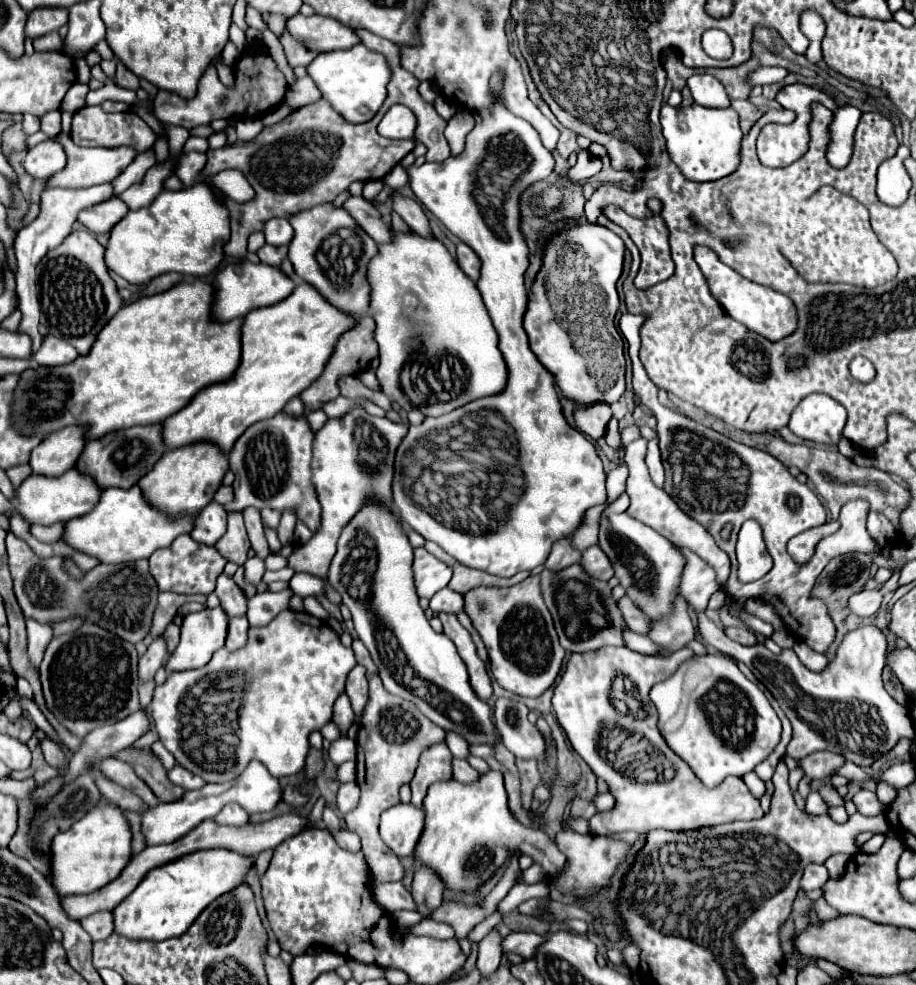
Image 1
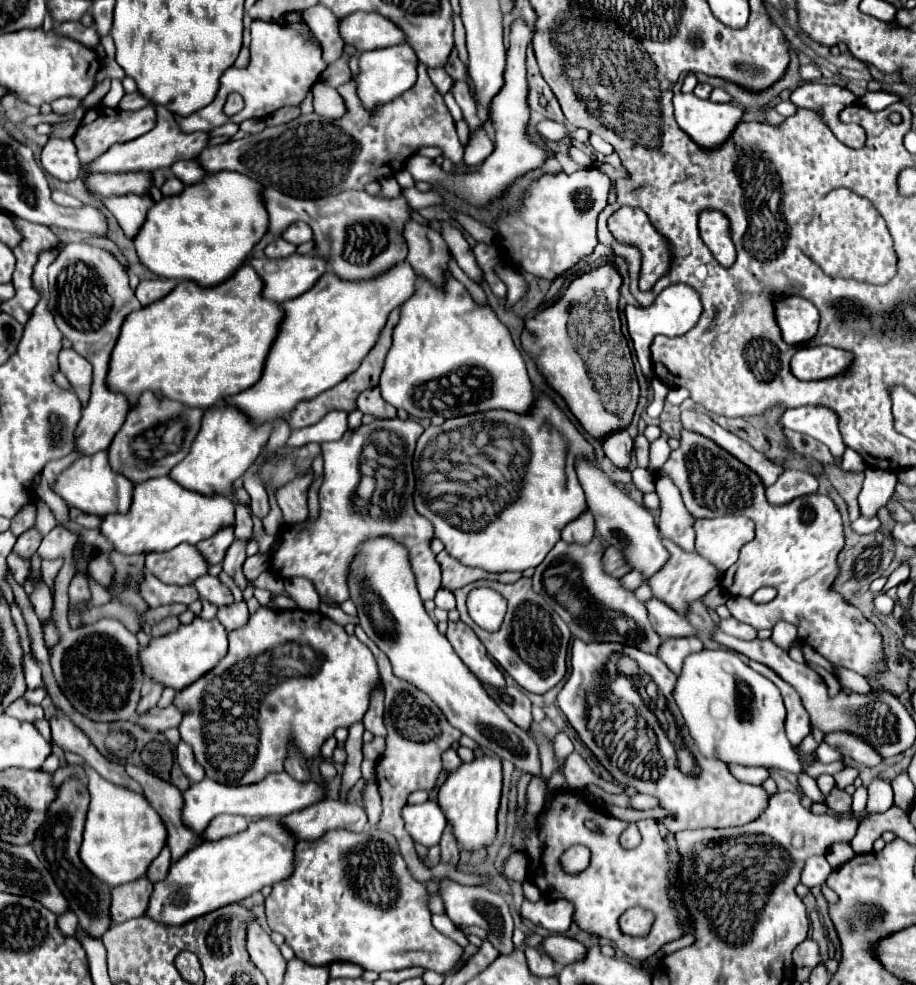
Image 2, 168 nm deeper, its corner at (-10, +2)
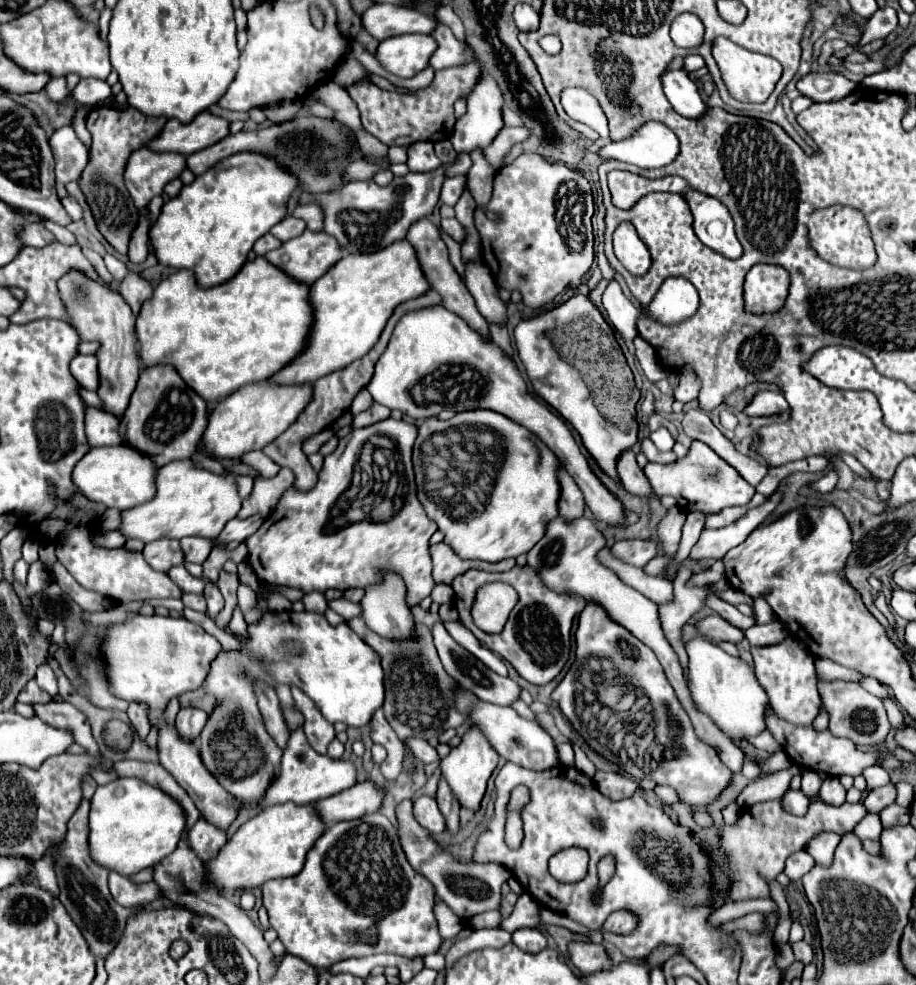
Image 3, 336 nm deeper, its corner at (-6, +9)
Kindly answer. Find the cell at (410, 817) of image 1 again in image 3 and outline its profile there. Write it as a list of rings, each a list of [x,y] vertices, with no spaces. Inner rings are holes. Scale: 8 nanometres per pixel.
[[[420,796],[414,800],[414,818],[422,828],[426,828],[430,834],[444,832],[444,818],[438,810],[438,804],[430,796]]]

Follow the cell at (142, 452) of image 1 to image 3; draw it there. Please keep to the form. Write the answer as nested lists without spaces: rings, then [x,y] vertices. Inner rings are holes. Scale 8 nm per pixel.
[[[158,364],[152,368],[144,368],[140,372],[138,386],[136,386],[136,390],[130,398],[130,406],[124,412],[120,422],[122,422],[124,444],[138,450],[144,456],[148,456],[156,466],[164,466],[164,464],[174,462],[174,460],[190,460],[192,454],[198,450],[200,436],[208,424],[208,406],[194,390],[190,390],[184,384],[184,380],[178,376],[178,372],[172,366]]]

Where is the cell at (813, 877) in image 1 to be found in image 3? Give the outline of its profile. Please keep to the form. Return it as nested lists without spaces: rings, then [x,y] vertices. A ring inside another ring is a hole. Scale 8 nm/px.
[[[800,850],[800,852],[794,852],[788,860],[786,860],[786,868],[784,872],[788,874],[790,880],[802,880],[804,874],[808,874],[808,870],[816,864],[816,860],[806,852],[806,850]]]

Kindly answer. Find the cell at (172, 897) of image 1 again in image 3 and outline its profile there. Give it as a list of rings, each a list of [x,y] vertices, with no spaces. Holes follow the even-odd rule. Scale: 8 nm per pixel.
[[[276,804],[258,812],[246,824],[242,824],[236,834],[218,850],[218,854],[204,862],[206,878],[212,886],[220,890],[248,890],[262,886],[266,880],[294,876],[302,870],[306,852],[322,836],[328,826],[314,814],[314,806],[296,804]]]

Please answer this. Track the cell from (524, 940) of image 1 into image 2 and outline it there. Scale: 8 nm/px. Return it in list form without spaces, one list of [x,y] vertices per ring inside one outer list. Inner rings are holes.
[[[550,935],[550,937],[546,937],[544,939],[544,951],[560,967],[582,961],[582,957],[586,957],[586,947],[580,941],[570,939],[566,935]]]

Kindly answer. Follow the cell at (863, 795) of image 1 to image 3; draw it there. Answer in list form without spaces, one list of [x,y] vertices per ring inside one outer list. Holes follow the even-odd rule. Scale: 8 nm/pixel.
[[[870,766],[862,772],[862,776],[866,778],[866,784],[868,784],[868,790],[876,790],[880,786],[886,786],[890,784],[890,776],[888,772],[882,768],[882,766]]]

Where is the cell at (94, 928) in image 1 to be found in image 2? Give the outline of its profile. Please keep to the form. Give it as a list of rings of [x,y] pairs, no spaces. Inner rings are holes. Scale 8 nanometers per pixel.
[[[146,877],[114,887],[112,889],[112,905],[110,905],[112,921],[124,923],[128,919],[142,917],[146,913],[152,891],[154,891],[154,885]]]

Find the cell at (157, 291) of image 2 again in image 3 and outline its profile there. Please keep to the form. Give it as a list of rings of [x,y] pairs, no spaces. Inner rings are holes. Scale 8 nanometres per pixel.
[[[130,272],[120,284],[120,294],[126,298],[126,302],[130,304],[134,314],[138,314],[142,302],[152,296],[152,290],[154,290],[154,286],[136,272]]]

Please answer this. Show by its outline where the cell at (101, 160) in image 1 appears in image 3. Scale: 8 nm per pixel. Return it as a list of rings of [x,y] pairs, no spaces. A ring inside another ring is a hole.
[[[200,112],[188,124],[182,124],[176,118],[166,120],[158,138],[146,142],[144,148],[152,152],[174,152],[188,156],[216,144],[224,136],[228,136],[228,122],[224,118],[212,116],[210,112]]]

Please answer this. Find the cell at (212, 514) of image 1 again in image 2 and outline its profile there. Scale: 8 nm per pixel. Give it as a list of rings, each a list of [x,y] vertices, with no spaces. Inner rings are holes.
[[[226,527],[224,531],[216,533],[214,537],[210,539],[204,539],[196,545],[196,549],[202,553],[202,557],[206,559],[208,565],[216,565],[224,559],[226,555],[226,549],[232,545],[234,541],[234,533],[232,533],[232,527]]]

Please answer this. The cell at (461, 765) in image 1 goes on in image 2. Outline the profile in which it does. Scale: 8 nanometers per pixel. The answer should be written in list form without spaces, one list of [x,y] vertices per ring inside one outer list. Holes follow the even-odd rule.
[[[448,749],[448,751],[442,753],[442,767],[444,767],[446,771],[454,771],[460,763],[462,763],[462,761],[460,761],[460,757],[456,755],[454,749]]]

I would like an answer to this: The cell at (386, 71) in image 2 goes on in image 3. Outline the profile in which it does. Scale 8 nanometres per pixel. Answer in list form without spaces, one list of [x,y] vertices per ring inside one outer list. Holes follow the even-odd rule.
[[[402,34],[382,40],[374,56],[390,74],[412,78],[416,72],[428,66],[428,58],[434,50],[434,38],[426,34]]]

